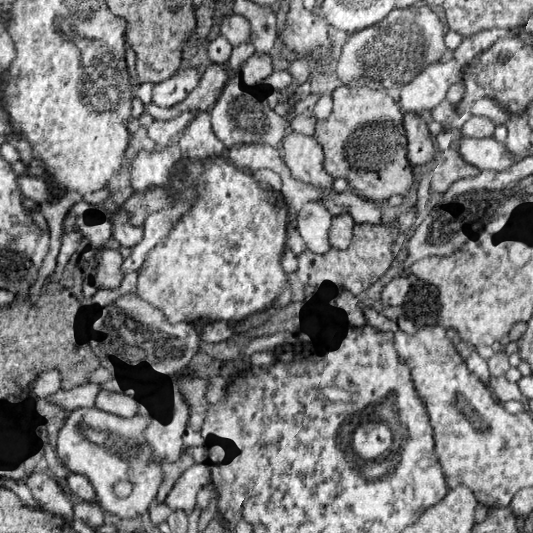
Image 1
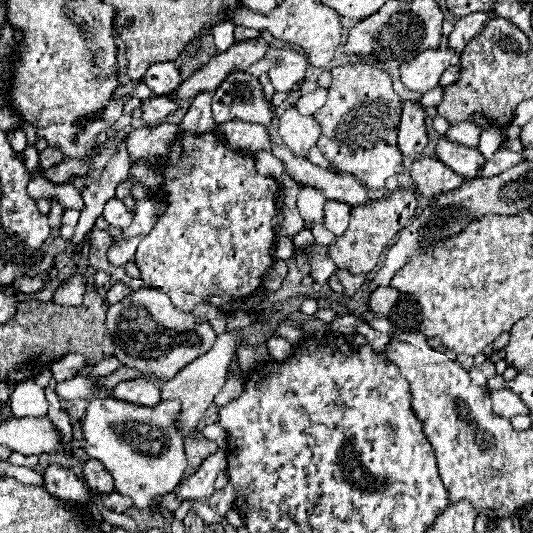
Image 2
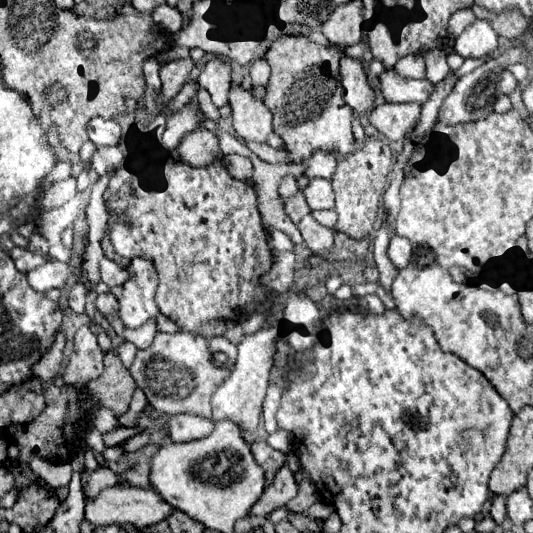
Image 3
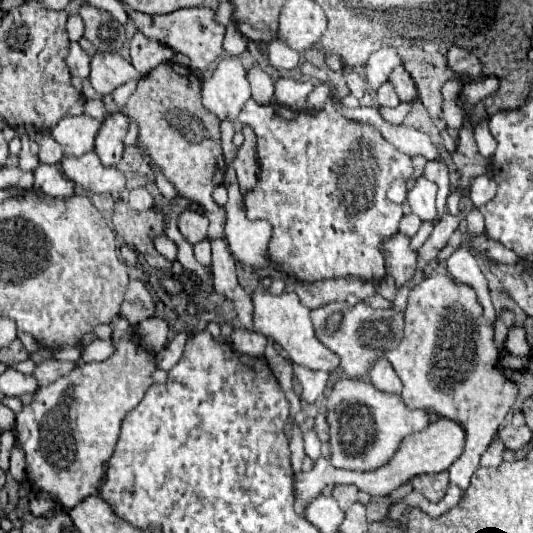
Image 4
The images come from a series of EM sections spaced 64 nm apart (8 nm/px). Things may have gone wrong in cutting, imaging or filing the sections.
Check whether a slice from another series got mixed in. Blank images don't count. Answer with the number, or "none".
none

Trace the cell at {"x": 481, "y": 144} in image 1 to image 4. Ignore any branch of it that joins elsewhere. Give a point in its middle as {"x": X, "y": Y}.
{"x": 75, "y": 134}

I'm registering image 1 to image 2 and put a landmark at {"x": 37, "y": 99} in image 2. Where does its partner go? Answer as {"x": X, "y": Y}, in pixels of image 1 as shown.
{"x": 40, "y": 114}

